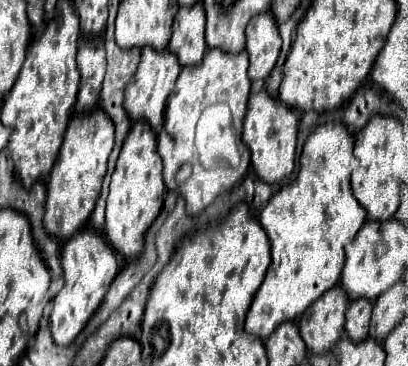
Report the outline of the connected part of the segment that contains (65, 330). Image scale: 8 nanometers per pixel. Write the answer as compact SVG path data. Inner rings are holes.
M83 228L65 242L61 252L61 264L63 264L65 284L61 292L53 298L53 312L49 320L51 320L51 334L55 344L69 346L85 328L85 324L91 320L99 304L103 302L113 278L119 272L119 264L115 252L109 248L105 238L93 228Z

